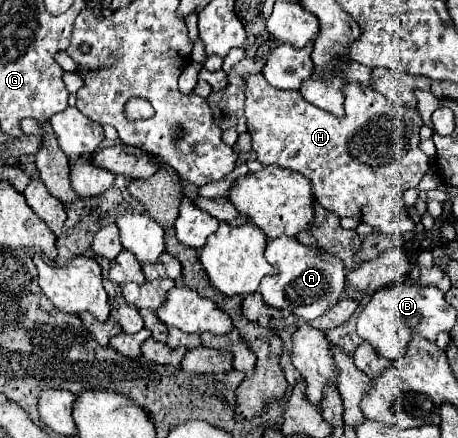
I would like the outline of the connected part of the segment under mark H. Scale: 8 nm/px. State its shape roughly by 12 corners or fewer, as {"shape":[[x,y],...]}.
{"shape":[[246,79],[252,149],[388,235],[416,225],[422,117],[344,86],[345,116]]}

